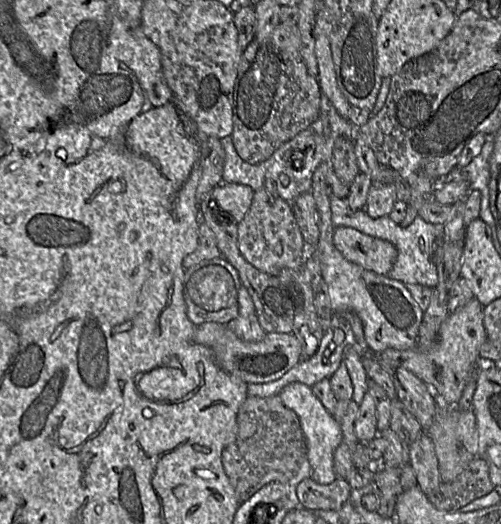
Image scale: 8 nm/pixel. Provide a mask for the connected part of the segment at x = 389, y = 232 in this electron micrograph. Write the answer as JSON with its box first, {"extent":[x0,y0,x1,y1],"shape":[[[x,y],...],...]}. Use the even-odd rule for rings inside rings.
{"extent":[330,199,467,288],"shape":[[[330,199],[331,220],[334,227],[350,227],[363,234],[391,242],[396,247],[398,255],[392,269],[387,274],[389,278],[405,285],[420,284],[430,288],[434,288],[438,283],[437,269],[433,262],[437,248],[443,242],[463,241],[465,236],[467,225],[464,221],[464,203],[458,201],[452,206],[451,216],[444,226],[430,224],[417,215],[409,226],[402,227],[388,216],[372,218],[364,210],[353,210],[346,199]],[[435,242],[436,248],[432,253]]]}

